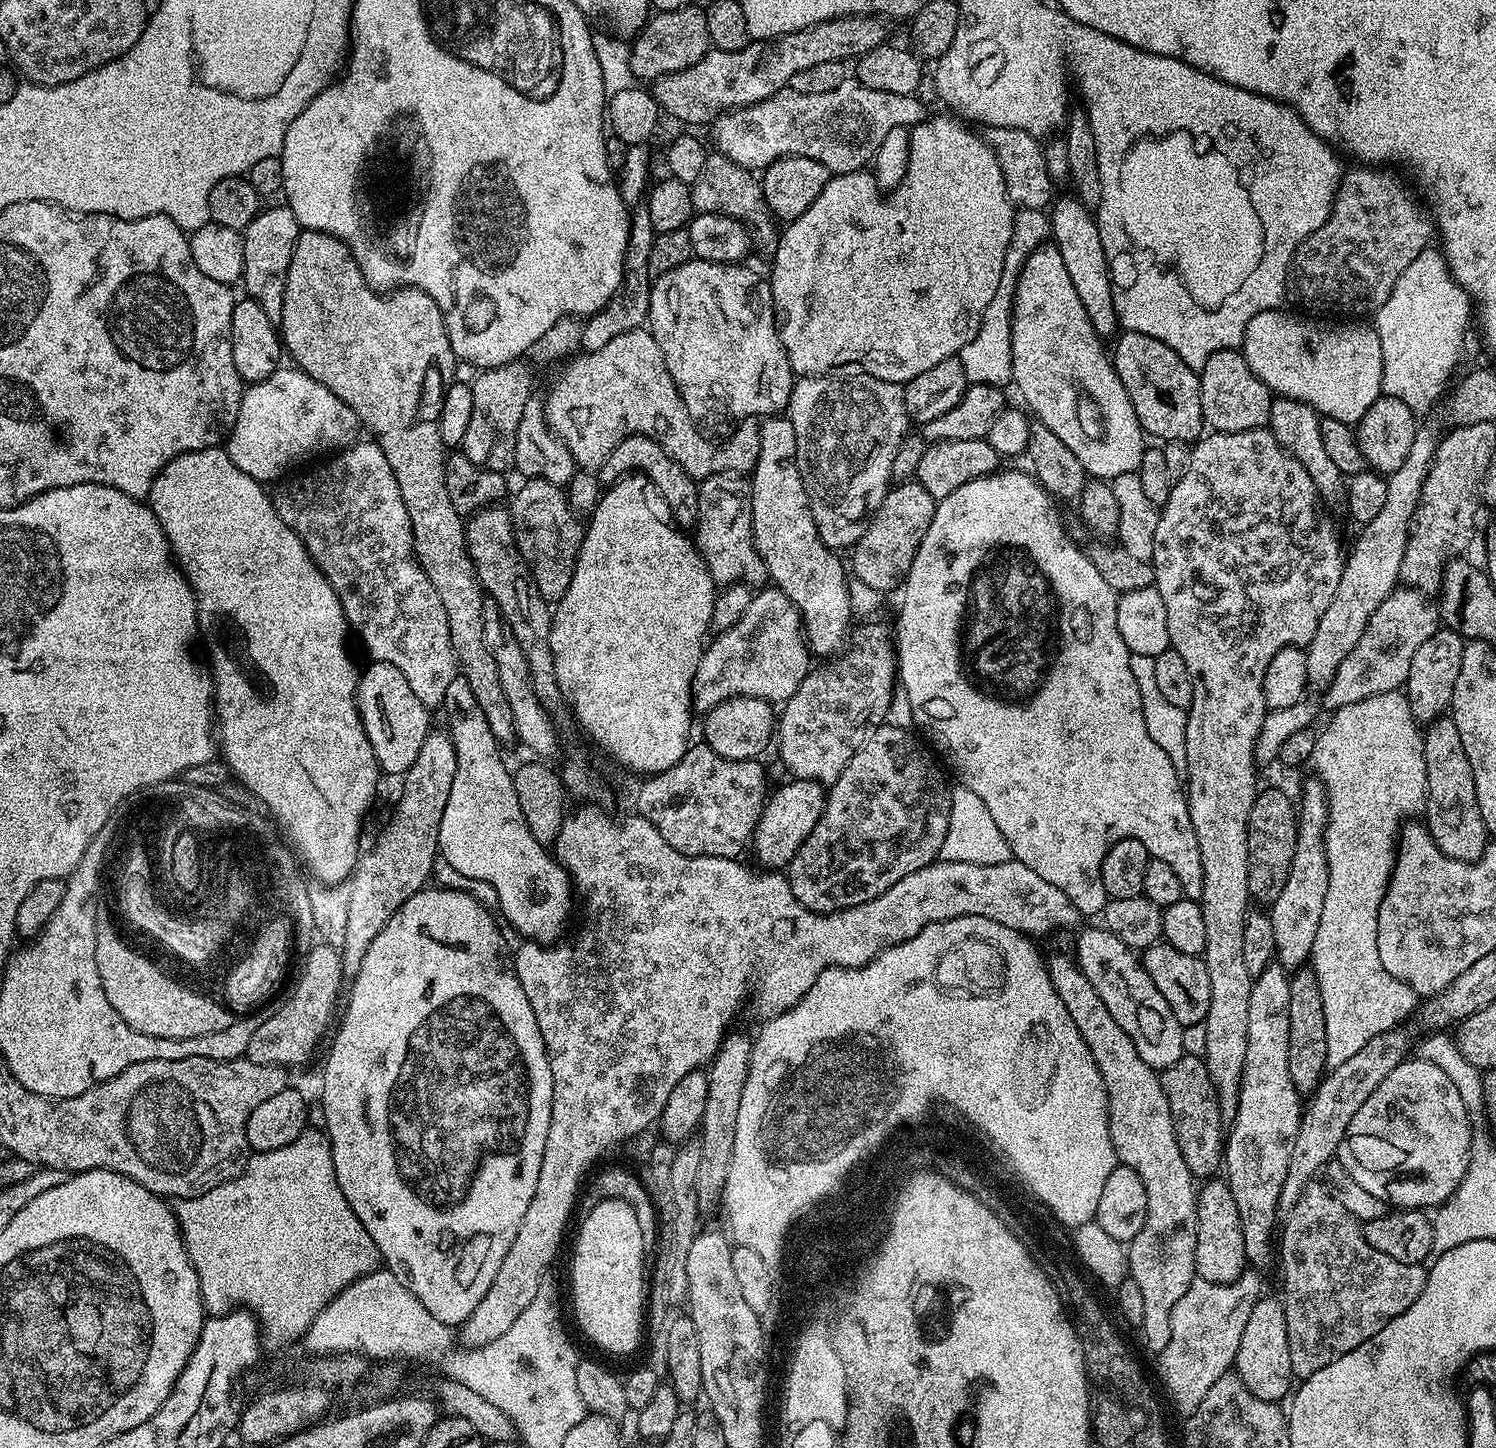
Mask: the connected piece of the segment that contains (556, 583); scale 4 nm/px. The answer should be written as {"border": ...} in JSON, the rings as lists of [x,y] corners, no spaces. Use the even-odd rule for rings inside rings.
{"border":[[[545,480],[523,481],[524,485],[511,497],[510,511],[514,538],[524,559],[524,565],[532,576],[538,594],[549,602],[559,602],[570,590],[570,578],[574,578],[576,559],[584,541],[585,525],[568,499],[568,493],[561,485]]]}

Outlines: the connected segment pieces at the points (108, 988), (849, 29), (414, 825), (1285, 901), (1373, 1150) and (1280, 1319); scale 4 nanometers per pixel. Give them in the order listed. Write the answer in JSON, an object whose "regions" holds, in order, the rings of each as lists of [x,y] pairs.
{"regions":[[[[93,908],[92,957],[105,1000],[135,1032],[181,1040],[218,1034],[218,1030],[226,1030],[233,1022],[232,1009],[219,999],[211,1000],[186,988],[188,973],[172,956],[140,956],[136,942],[116,940],[112,928],[108,928],[108,912],[104,908]]],[[[880,14],[867,16],[842,16],[839,20],[827,20],[821,24],[811,24],[797,32],[778,36],[775,40],[752,40],[742,50],[733,52],[717,52],[709,50],[698,62],[688,69],[678,70],[656,80],[651,85],[652,96],[659,102],[661,109],[668,112],[676,120],[684,124],[711,125],[718,116],[723,116],[737,108],[745,108],[751,104],[762,102],[774,93],[788,87],[790,78],[798,74],[798,70],[806,70],[809,66],[818,66],[821,62],[855,61],[870,50],[885,47],[888,36],[889,21]]],[[[429,731],[428,737],[422,742],[422,750],[418,750],[418,758],[414,758],[414,766],[403,773],[404,789],[400,792],[400,801],[396,804],[396,813],[392,821],[380,832],[376,845],[365,851],[356,861],[352,875],[347,881],[349,901],[347,903],[345,942],[338,948],[340,953],[340,970],[345,977],[355,978],[362,966],[362,958],[366,958],[366,950],[370,950],[370,942],[378,938],[382,926],[394,918],[394,914],[411,896],[418,894],[433,879],[432,867],[436,864],[440,843],[438,830],[442,826],[442,813],[446,811],[446,798],[450,798],[450,785],[454,782],[456,755],[454,742],[447,731]]],[[[1309,778],[1298,796],[1298,819],[1296,829],[1296,849],[1294,862],[1290,862],[1290,874],[1282,894],[1270,905],[1270,915],[1274,926],[1274,946],[1276,947],[1275,963],[1295,970],[1309,963],[1314,938],[1318,938],[1318,922],[1322,922],[1322,906],[1326,906],[1326,886],[1330,882],[1324,835],[1328,825],[1328,792],[1324,783]]],[[[1408,1058],[1380,1083],[1366,1102],[1362,1102],[1358,1114],[1350,1118],[1350,1126],[1346,1126],[1346,1134],[1340,1143],[1338,1163],[1354,1182],[1374,1194],[1374,1198],[1382,1198],[1385,1205],[1393,1209],[1435,1210],[1458,1190],[1470,1162],[1471,1145],[1468,1111],[1462,1106],[1462,1097],[1454,1082],[1450,1082],[1438,1066],[1419,1058]]],[[[1261,1295],[1250,1310],[1246,1330],[1242,1330],[1242,1342],[1238,1342],[1234,1371],[1242,1378],[1242,1382],[1246,1382],[1246,1390],[1250,1390],[1259,1400],[1280,1402],[1284,1395],[1287,1397],[1293,1391],[1294,1377],[1290,1366],[1290,1338],[1286,1334],[1286,1310],[1279,1295]]]]}

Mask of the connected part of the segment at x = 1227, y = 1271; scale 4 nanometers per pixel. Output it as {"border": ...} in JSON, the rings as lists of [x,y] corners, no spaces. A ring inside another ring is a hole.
{"border":[[[1208,1178],[1199,1185],[1196,1194],[1196,1243],[1198,1247],[1194,1250],[1194,1262],[1199,1279],[1215,1284],[1232,1284],[1245,1272],[1246,1246],[1242,1242],[1242,1218],[1238,1218],[1238,1205],[1234,1202],[1227,1179]]]}

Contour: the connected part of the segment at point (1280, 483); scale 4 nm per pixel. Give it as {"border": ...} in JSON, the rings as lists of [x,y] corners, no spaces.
{"border":[[[1267,427],[1241,432],[1209,431],[1203,438],[1191,445],[1188,453],[1188,465],[1180,476],[1175,477],[1172,493],[1166,503],[1159,509],[1158,530],[1154,530],[1154,546],[1152,547],[1152,568],[1156,572],[1154,587],[1162,596],[1166,606],[1166,619],[1169,632],[1169,642],[1172,649],[1182,654],[1182,659],[1190,670],[1190,682],[1194,682],[1194,698],[1192,705],[1186,709],[1186,762],[1188,774],[1186,777],[1186,795],[1190,822],[1194,826],[1194,834],[1198,834],[1198,854],[1202,858],[1202,894],[1199,898],[1202,918],[1206,922],[1206,950],[1202,957],[1206,970],[1210,974],[1210,1010],[1204,1019],[1205,1048],[1202,1055],[1206,1070],[1210,1070],[1210,1082],[1216,1087],[1216,1101],[1220,1107],[1221,1125],[1231,1126],[1238,1110],[1240,1083],[1242,1082],[1242,1066],[1246,1062],[1246,1026],[1249,1021],[1250,990],[1253,976],[1246,970],[1246,958],[1242,954],[1244,941],[1244,920],[1250,911],[1248,895],[1248,819],[1250,810],[1256,801],[1258,785],[1256,785],[1256,739],[1262,730],[1262,722],[1270,711],[1264,697],[1264,679],[1266,670],[1274,658],[1284,648],[1304,648],[1314,638],[1314,630],[1318,630],[1318,620],[1334,602],[1334,590],[1338,590],[1338,582],[1342,578],[1345,553],[1340,553],[1340,536],[1336,533],[1336,524],[1328,516],[1320,513],[1322,501],[1316,491],[1310,474],[1298,462],[1298,458],[1283,448]]]}

